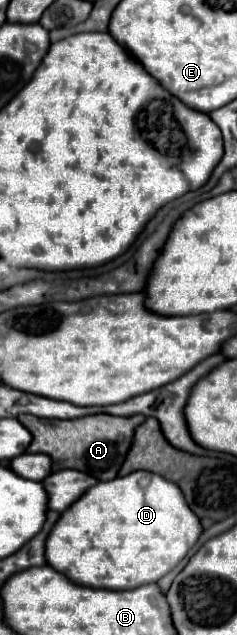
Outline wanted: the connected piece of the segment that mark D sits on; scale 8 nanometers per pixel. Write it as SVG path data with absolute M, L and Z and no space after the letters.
M138 470L110 482L98 482L94 490L88 490L70 510L66 510L46 540L46 560L48 564L68 576L72 582L88 588L108 588L126 590L138 588L142 584L158 582L168 574L178 562L188 554L188 550L198 542L204 528L200 518L186 506L184 492L174 482L162 478L160 474Z

